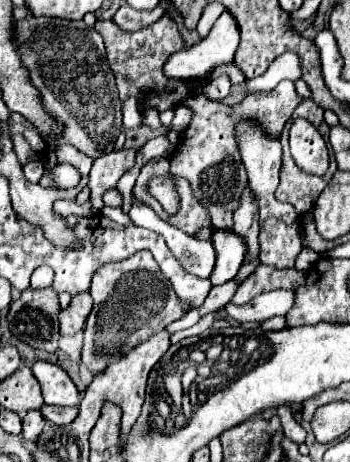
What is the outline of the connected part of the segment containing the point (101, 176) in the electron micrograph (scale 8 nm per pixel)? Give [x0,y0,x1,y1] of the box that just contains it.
[88,150,136,212]

